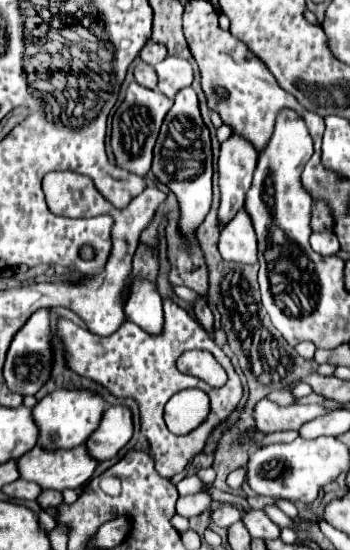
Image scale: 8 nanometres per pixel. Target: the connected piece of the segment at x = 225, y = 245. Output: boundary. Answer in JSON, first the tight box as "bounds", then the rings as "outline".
{"bounds":[218,209,256,265],"outline":[[[244,209],[222,229],[218,249],[226,261],[244,265],[256,263],[256,235]]]}

